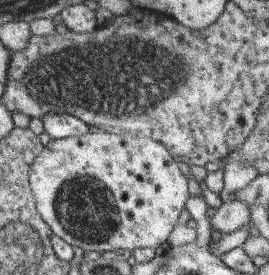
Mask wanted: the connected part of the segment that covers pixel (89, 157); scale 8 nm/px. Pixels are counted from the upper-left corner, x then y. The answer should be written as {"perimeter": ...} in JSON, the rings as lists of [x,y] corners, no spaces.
{"perimeter":[[[88,131],[79,137],[66,137],[63,139],[55,138],[50,140],[39,155],[33,158],[29,166],[28,182],[30,190],[34,195],[36,210],[39,212],[41,219],[49,226],[49,229],[59,239],[62,239],[70,246],[79,247],[84,252],[95,251],[95,253],[105,253],[105,251],[133,251],[136,247],[151,247],[154,250],[159,247],[167,239],[167,235],[171,233],[171,229],[177,224],[177,219],[183,211],[185,201],[187,201],[187,180],[181,174],[177,162],[169,155],[169,152],[161,145],[161,143],[152,139],[139,138],[134,136],[119,136],[117,133],[104,131]]]}

